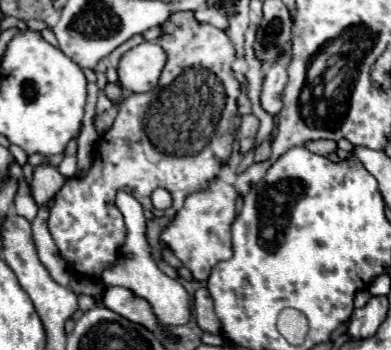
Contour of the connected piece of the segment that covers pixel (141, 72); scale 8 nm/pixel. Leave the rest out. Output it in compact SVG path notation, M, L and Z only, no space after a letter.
M142 42L118 62L118 84L130 92L148 92L158 84L166 54L156 42Z

